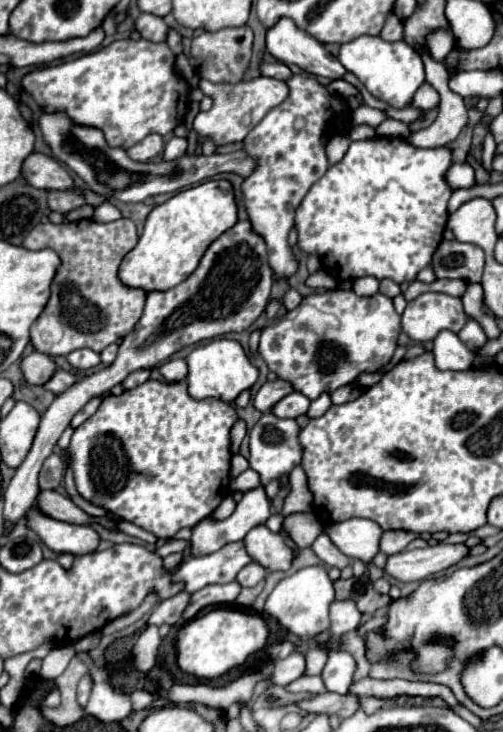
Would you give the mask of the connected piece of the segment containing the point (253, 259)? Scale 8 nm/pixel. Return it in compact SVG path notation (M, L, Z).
M238 221L232 229L218 237L204 253L198 269L180 285L168 291L152 291L146 297L146 307L136 327L122 339L118 355L112 365L84 377L74 383L62 395L56 395L48 411L42 415L32 449L24 463L16 469L6 493L4 493L4 533L10 533L20 517L34 507L38 487L38 471L44 459L52 453L62 431L70 425L70 419L88 403L92 397L108 393L114 385L122 383L132 371L152 369L166 361L182 347L214 339L226 333L238 333L248 329L266 309L272 291L272 273L266 257L266 243L252 231L252 223Z

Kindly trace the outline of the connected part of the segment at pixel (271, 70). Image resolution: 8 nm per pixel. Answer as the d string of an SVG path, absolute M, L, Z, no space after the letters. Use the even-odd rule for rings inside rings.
M262 63L260 71L262 71L262 75L266 75L266 77L284 79L284 81L288 81L288 79L292 77L290 67L288 67L288 65L284 65L284 63Z

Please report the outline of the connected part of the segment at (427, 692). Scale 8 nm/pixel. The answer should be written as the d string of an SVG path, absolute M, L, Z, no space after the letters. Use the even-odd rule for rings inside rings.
M360 679L350 685L354 695L376 695L376 697L394 697L394 695L424 695L424 697L442 697L450 707L460 705L450 687L432 683L432 681L406 681L406 679Z

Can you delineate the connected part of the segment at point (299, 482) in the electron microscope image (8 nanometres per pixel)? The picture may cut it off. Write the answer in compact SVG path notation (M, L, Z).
M296 467L290 473L290 487L288 495L284 499L284 511L282 515L290 513L300 513L300 511L312 511L312 493L308 489L308 479L302 467Z

